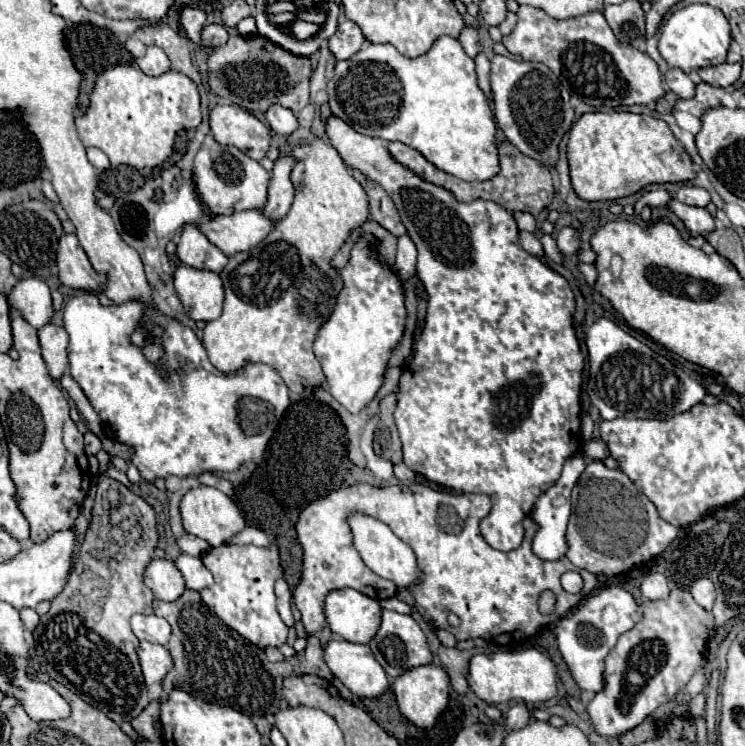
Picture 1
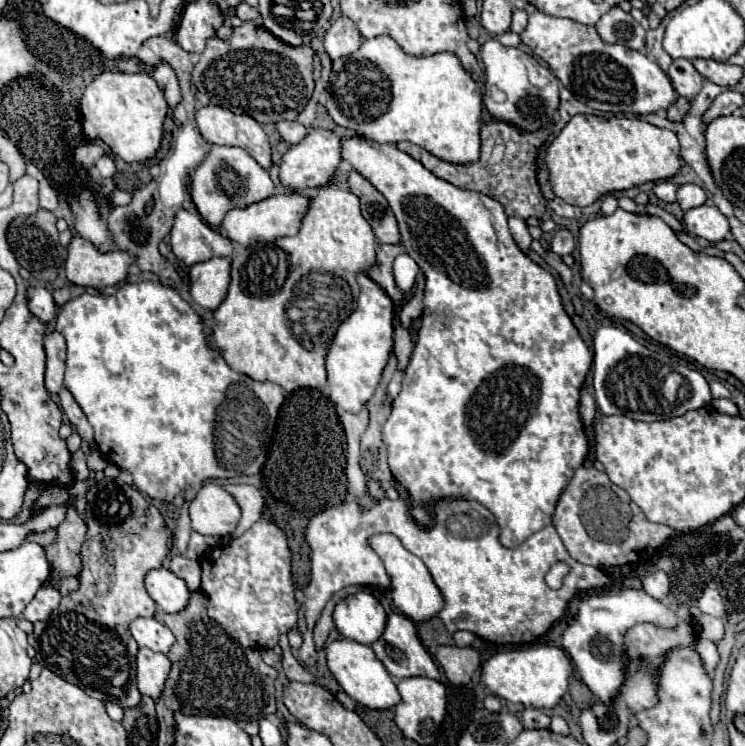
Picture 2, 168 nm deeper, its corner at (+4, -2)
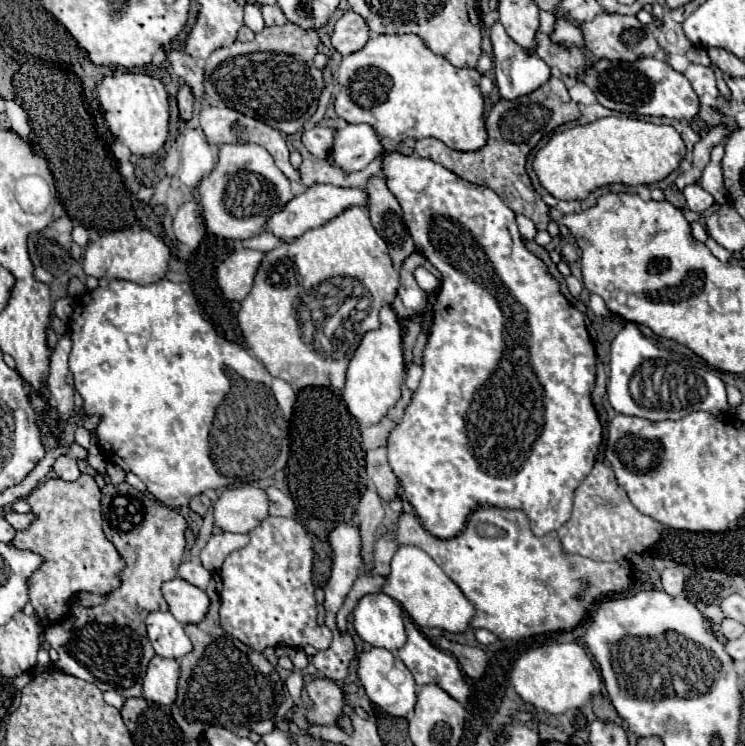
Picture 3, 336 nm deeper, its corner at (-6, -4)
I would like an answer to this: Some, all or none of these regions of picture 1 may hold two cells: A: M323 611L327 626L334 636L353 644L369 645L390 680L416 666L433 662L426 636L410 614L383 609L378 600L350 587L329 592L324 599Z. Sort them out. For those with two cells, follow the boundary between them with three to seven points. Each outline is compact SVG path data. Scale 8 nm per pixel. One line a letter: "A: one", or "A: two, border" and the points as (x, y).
A: two, border (382, 608), (378, 629), (368, 642), (369, 644)

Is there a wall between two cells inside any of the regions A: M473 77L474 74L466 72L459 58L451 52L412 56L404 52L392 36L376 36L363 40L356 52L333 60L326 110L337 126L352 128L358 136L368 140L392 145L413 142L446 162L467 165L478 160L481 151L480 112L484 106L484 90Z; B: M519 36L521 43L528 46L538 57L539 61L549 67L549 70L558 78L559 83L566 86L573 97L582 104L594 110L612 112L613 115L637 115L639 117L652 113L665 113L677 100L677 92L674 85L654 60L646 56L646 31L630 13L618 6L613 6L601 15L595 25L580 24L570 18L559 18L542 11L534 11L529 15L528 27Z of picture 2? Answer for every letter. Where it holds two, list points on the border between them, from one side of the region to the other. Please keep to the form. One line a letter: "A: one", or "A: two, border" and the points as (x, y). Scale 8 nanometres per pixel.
A: one
B: two, border (595, 25), (595, 31), (604, 42), (619, 43), (631, 49), (643, 51)

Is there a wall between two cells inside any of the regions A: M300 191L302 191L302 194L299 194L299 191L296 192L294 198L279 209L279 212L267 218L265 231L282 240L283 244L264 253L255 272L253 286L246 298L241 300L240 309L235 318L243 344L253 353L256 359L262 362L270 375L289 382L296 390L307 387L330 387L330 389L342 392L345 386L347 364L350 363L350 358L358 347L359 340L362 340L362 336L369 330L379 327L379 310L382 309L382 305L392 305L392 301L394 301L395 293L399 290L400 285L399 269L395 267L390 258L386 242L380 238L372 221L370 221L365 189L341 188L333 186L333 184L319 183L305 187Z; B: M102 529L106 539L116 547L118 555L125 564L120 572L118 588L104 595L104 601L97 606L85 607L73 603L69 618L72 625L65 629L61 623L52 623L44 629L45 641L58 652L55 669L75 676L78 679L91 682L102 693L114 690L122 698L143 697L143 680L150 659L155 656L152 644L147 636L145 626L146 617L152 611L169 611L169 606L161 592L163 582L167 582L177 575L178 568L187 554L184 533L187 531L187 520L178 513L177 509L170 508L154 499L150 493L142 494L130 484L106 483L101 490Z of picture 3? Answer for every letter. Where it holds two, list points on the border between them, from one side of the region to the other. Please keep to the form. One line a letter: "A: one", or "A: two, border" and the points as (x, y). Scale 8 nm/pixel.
A: two, border (366, 206), (350, 205), (317, 228), (305, 231), (283, 243)
B: one

